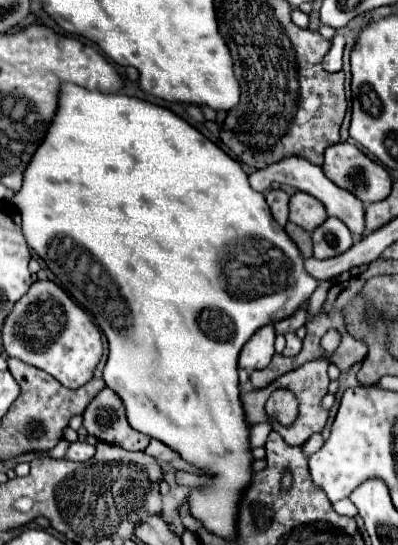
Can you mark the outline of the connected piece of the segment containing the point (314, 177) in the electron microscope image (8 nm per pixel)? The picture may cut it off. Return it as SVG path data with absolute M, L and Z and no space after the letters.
M289 155L287 159L281 159L281 161L277 161L277 163L271 163L267 169L259 169L259 171L249 173L249 183L251 183L251 187L253 187L255 191L263 191L265 187L269 187L269 183L291 185L291 187L295 187L295 189L299 189L299 191L305 191L305 193L317 197L317 199L325 205L327 215L339 217L339 219L351 229L351 233L353 233L355 237L363 233L363 213L365 213L363 203L359 203L359 199L355 199L355 195L351 195L351 193L345 191L345 189L339 189L331 179L327 179L321 167L309 163L307 159L303 159L303 157L299 157L299 155Z

